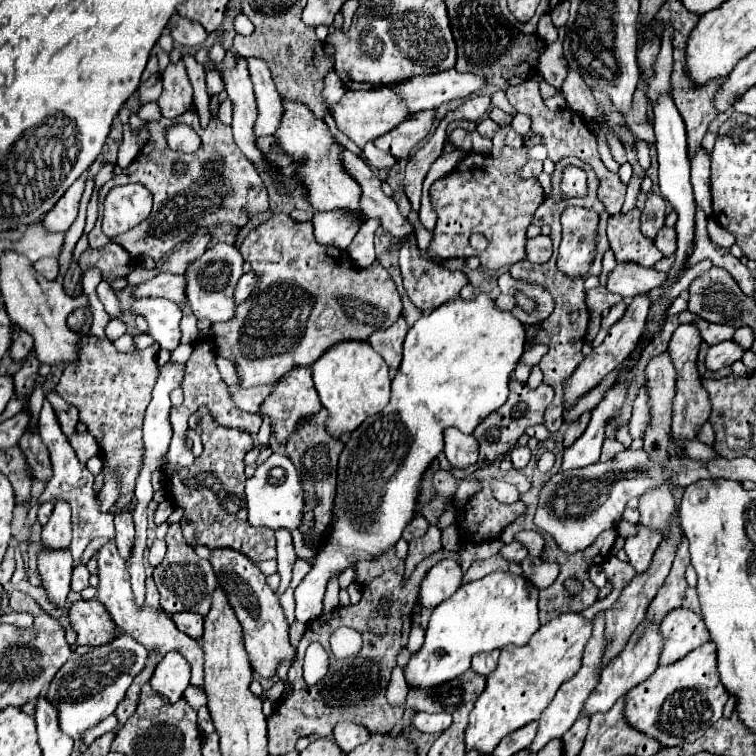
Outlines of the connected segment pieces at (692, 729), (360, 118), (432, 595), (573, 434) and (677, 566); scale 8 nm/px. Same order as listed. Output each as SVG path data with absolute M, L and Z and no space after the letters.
M709 641L683 659L661 665L649 679L639 683L639 687L633 687L625 697L625 715L635 729L659 739L665 747L675 747L697 741L707 727L723 717L727 699L729 693L717 671L717 645Z
M379 87L371 91L347 91L343 99L331 109L337 127L359 147L363 149L367 141L373 141L391 129L395 129L399 123L403 123L407 117L411 117L411 111L399 97L399 93L391 87Z
M441 559L433 565L421 583L421 605L435 607L449 599L461 585L463 571L455 559Z
M585 411L577 421L573 421L571 425L569 425L569 429L567 429L567 433L565 433L565 439L563 439L563 443L565 443L565 447L569 447L575 439L579 439L581 435L583 435L583 431L585 431L585 427L587 427L587 423L589 423L589 411Z
M687 539L681 541L679 549L677 549L677 557L673 561L673 569L667 575L665 583L661 585L661 589L657 591L655 599L649 605L649 619L661 621L667 611L675 609L681 605L685 589L687 589L687 581L685 581L685 569L691 563L689 559L689 547L687 547Z

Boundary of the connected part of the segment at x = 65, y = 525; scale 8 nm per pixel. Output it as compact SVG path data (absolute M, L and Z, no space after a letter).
M55 503L49 523L43 527L41 545L45 549L67 549L71 543L71 509L67 503Z

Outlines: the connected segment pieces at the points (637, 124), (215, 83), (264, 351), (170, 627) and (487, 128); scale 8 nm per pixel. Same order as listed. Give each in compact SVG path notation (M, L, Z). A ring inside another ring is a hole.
M641 81L635 91L635 107L631 109L631 115L623 115L623 119L627 127L633 131L633 135L637 135L647 143L655 143L655 131L653 131L653 123L647 119L647 107L649 107L647 83Z
M209 69L205 75L207 75L207 89L209 89L209 95L215 95L215 93L223 91L221 73L219 73L217 69Z
M285 213L271 215L269 221L261 223L245 237L239 251L259 275L257 287L247 297L247 301L237 305L235 319L211 327L215 333L217 353L231 357L239 373L239 389L271 385L281 379L293 365L307 367L315 363L315 359L319 359L319 355L323 355L331 343L339 343L343 339L365 341L371 331L389 327L389 323L395 323L395 319L403 315L401 299L389 271L379 261L367 269L359 269L349 259L347 251L317 243L311 221L297 223Z
M115 541L105 543L99 551L97 551L97 563L99 563L99 589L97 589L97 599L105 605L105 609L109 611L113 623L127 635L131 635L135 641L143 643L147 649L159 649L161 655L165 655L171 649L183 651L183 657L189 661L191 665L191 683L193 685L203 685L203 651L197 645L195 639L191 639L189 635L183 635L175 623L163 615L163 611L157 611L153 607L137 607L133 601L133 593L131 593L131 583L129 583L129 573L127 573L127 563L119 557Z
M490 118L484 119L477 126L478 133L484 137L489 137L490 139L497 130L499 130L499 124L493 122Z

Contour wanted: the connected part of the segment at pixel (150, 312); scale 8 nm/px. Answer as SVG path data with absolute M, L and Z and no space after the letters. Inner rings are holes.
M139 299L133 311L143 315L149 323L149 335L161 345L161 349L173 351L181 339L181 307L169 299Z

